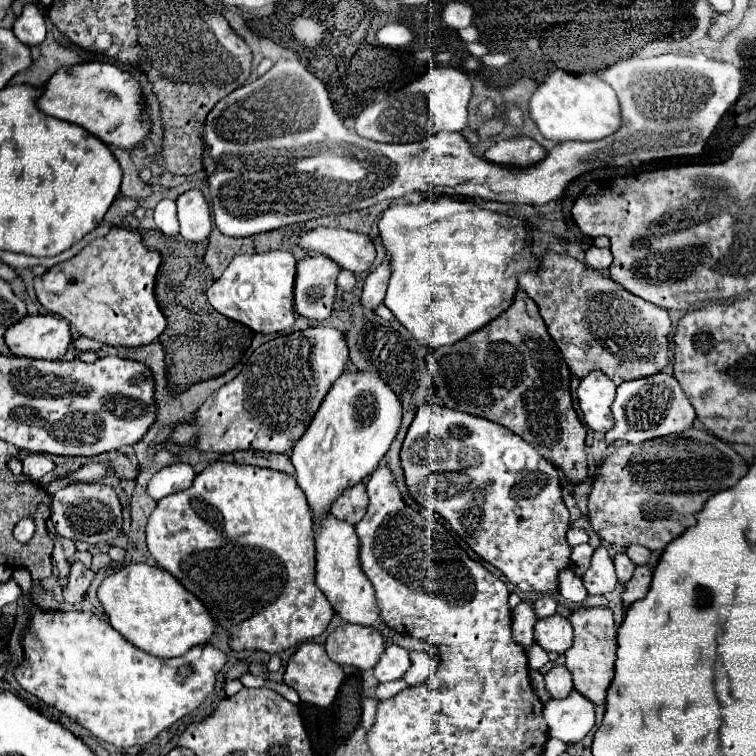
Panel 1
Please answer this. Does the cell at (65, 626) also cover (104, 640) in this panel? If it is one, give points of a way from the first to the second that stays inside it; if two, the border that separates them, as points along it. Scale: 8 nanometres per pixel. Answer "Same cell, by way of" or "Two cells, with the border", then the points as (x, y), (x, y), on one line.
Same cell, by way of (82, 629)

